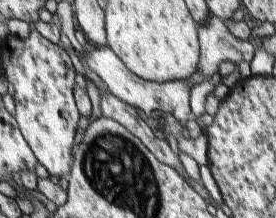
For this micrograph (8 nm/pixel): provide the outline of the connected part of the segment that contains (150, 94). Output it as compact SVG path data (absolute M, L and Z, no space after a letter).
M89 45L84 51L84 59L89 69L93 70L102 79L117 99L121 99L127 105L144 112L145 118L150 118L154 111L171 113L173 117L179 120L180 124L184 124L192 118L190 89L194 85L193 80L153 82L142 79L127 69L123 61L108 47L99 48Z

